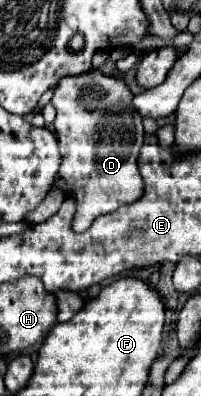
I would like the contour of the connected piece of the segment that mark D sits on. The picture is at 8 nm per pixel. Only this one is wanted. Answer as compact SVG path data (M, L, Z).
M66 76L58 82L54 96L52 96L52 106L56 108L56 120L54 120L54 134L60 146L60 178L66 182L68 194L76 200L76 214L72 220L72 230L84 232L90 228L90 224L102 216L108 214L124 204L130 204L138 200L144 194L144 182L138 172L138 152L142 148L142 138L144 138L144 128L142 128L142 118L136 112L132 104L132 94L126 88L124 80L120 78L104 78L106 86L96 86L96 108L86 108L94 96L90 90L86 90L90 80L88 76Z

